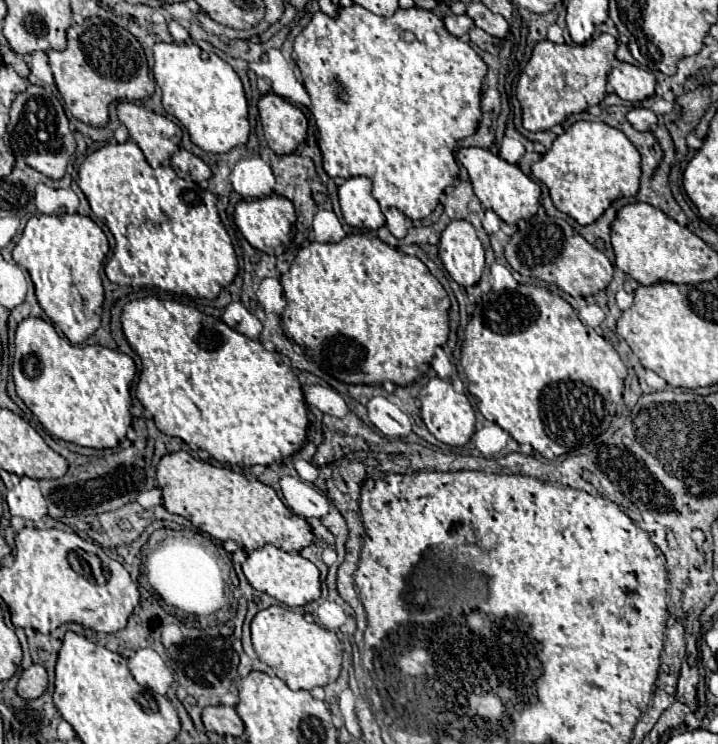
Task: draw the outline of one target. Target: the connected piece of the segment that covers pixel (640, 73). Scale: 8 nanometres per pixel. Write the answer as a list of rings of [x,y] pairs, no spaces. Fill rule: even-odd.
[[[615,62],[609,74],[609,84],[613,86],[615,94],[621,100],[641,102],[655,94],[657,80],[655,80],[655,74],[649,70],[643,70],[639,66],[625,64],[625,62]]]

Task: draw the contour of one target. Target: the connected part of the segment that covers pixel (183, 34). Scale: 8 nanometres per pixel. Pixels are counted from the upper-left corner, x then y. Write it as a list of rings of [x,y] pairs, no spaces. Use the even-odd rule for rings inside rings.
[[[176,21],[168,24],[168,30],[175,42],[184,42],[190,37],[189,32]]]

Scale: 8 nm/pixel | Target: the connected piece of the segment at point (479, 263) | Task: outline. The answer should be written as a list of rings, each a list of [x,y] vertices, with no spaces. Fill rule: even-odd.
[[[465,220],[451,222],[441,234],[439,258],[457,284],[475,286],[485,266],[483,246],[475,228]]]

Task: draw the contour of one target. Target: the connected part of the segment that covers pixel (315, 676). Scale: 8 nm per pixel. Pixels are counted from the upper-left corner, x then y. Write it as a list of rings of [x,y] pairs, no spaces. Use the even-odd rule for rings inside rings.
[[[269,606],[255,614],[251,622],[253,648],[267,666],[275,670],[291,690],[313,690],[315,686],[325,686],[335,682],[341,672],[341,646],[335,632],[307,622],[301,614],[287,610],[285,606]]]

